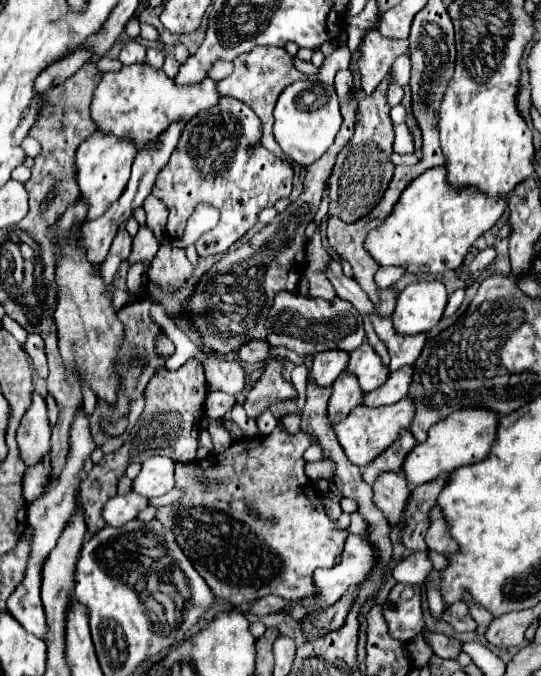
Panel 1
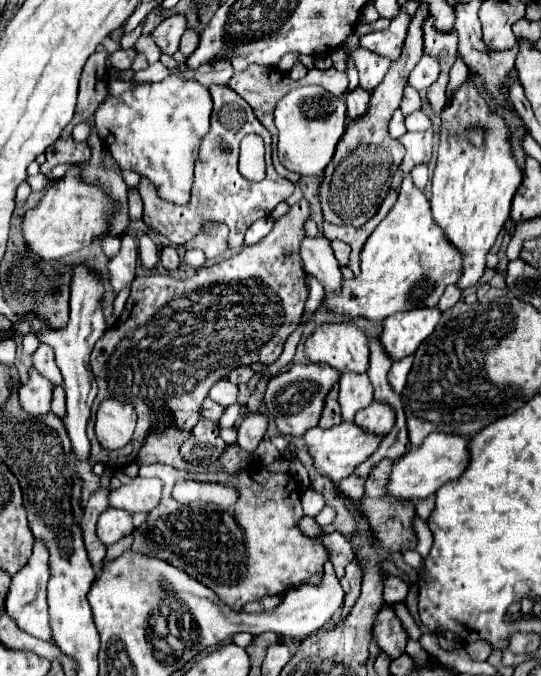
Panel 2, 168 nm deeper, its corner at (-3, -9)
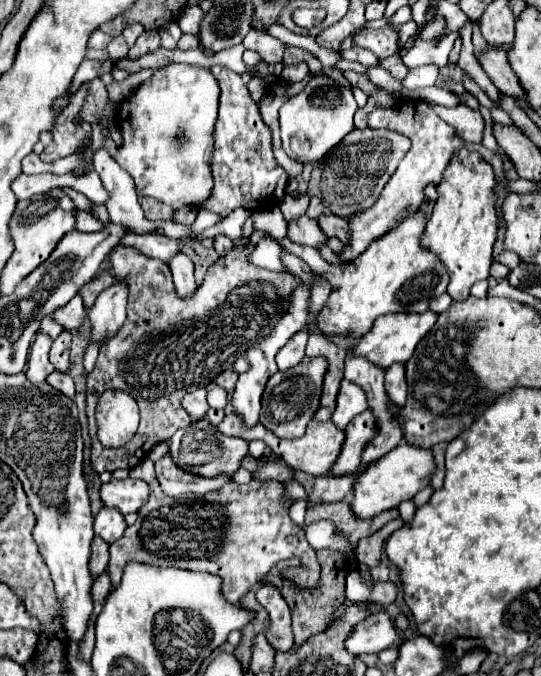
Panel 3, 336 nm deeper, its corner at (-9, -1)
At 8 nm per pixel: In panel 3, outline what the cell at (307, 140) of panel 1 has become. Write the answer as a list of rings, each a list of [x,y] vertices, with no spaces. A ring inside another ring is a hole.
[[[328,76],[312,78],[302,92],[288,98],[280,108],[284,152],[296,162],[320,162],[348,132],[354,130],[354,112],[356,100],[350,88],[334,84]]]

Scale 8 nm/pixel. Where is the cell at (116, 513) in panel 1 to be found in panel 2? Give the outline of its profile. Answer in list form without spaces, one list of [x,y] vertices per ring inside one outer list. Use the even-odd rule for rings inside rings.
[[[108,508],[98,518],[98,538],[104,546],[118,542],[120,538],[128,536],[132,530],[134,530],[134,526],[132,526],[132,514],[130,512]]]

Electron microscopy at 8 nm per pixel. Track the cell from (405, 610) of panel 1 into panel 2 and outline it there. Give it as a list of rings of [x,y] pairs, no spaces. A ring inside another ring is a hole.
[[[382,608],[378,612],[374,626],[372,626],[372,640],[378,644],[380,652],[392,660],[404,654],[408,634],[390,608]]]

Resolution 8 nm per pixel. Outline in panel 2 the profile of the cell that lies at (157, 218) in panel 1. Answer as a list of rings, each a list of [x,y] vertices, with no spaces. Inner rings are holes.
[[[162,248],[162,254],[160,254],[160,262],[166,270],[178,270],[180,266],[180,258],[178,258],[178,252],[174,248]]]

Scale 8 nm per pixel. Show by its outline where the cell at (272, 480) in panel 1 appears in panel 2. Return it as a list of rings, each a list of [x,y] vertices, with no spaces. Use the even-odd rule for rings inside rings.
[[[150,464],[140,466],[138,476],[160,478],[164,482],[164,490],[160,504],[138,528],[134,528],[134,542],[130,550],[160,558],[184,570],[188,576],[214,590],[218,598],[226,600],[226,604],[236,612],[242,610],[246,602],[282,594],[286,588],[302,584],[326,564],[326,550],[312,538],[304,536],[296,526],[304,514],[298,482],[288,472],[272,474],[252,464],[238,476],[222,472],[190,474],[164,464]],[[178,480],[230,484],[238,490],[238,500],[230,508],[208,502],[180,504],[170,498]]]

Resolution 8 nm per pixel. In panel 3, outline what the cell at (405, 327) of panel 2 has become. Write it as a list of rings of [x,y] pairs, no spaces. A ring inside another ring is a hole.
[[[398,312],[398,314],[388,314],[388,316],[380,316],[380,320],[376,320],[376,324],[360,338],[360,342],[354,346],[356,356],[366,356],[368,360],[372,360],[374,364],[388,368],[392,362],[408,362],[416,344],[424,338],[426,332],[430,332],[430,328],[436,324],[438,314],[436,312],[422,312],[420,316],[416,316],[414,312]]]

